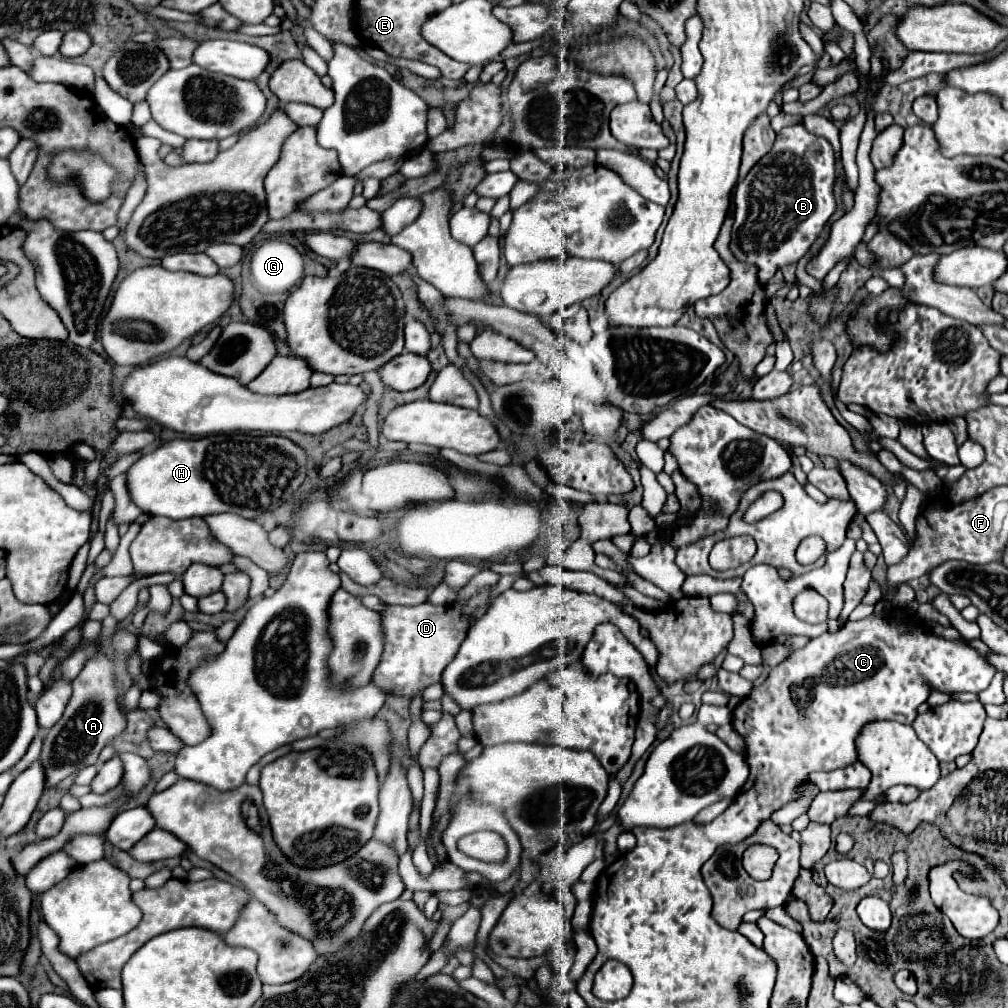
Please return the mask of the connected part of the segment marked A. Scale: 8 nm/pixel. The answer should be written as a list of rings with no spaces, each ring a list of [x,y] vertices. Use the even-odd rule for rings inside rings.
[[[119,628],[113,636],[115,662],[111,662],[103,650],[95,660],[89,660],[83,672],[73,680],[73,696],[61,716],[61,720],[45,734],[39,762],[45,772],[45,788],[57,786],[63,778],[77,774],[79,770],[97,764],[99,752],[125,728],[125,718],[119,710],[117,698],[133,684],[127,676],[127,664],[123,664],[123,652],[131,652],[137,646],[137,636],[125,628]]]

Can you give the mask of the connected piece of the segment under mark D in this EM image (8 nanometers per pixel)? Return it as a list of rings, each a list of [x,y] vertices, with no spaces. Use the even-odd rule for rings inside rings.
[[[483,590],[463,606],[431,606],[425,602],[411,608],[387,606],[387,610],[381,614],[385,630],[385,650],[373,674],[375,684],[379,684],[387,694],[393,692],[397,696],[413,698],[429,684],[439,682],[445,666],[455,658],[461,642],[465,640],[475,610],[485,604],[489,594],[491,590]]]

